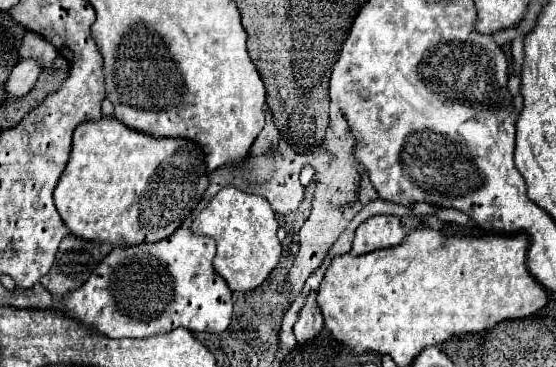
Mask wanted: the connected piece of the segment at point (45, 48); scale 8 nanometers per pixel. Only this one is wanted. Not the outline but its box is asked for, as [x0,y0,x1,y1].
[19,31,57,69]

